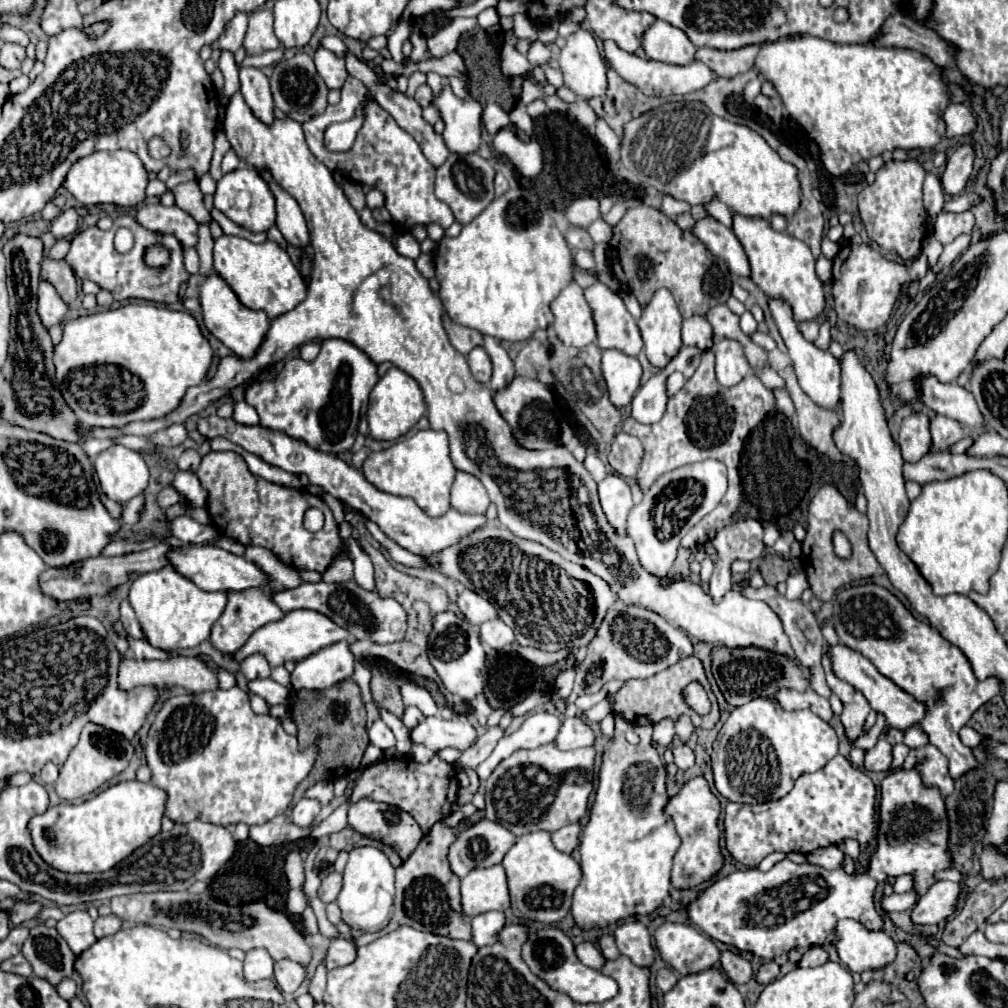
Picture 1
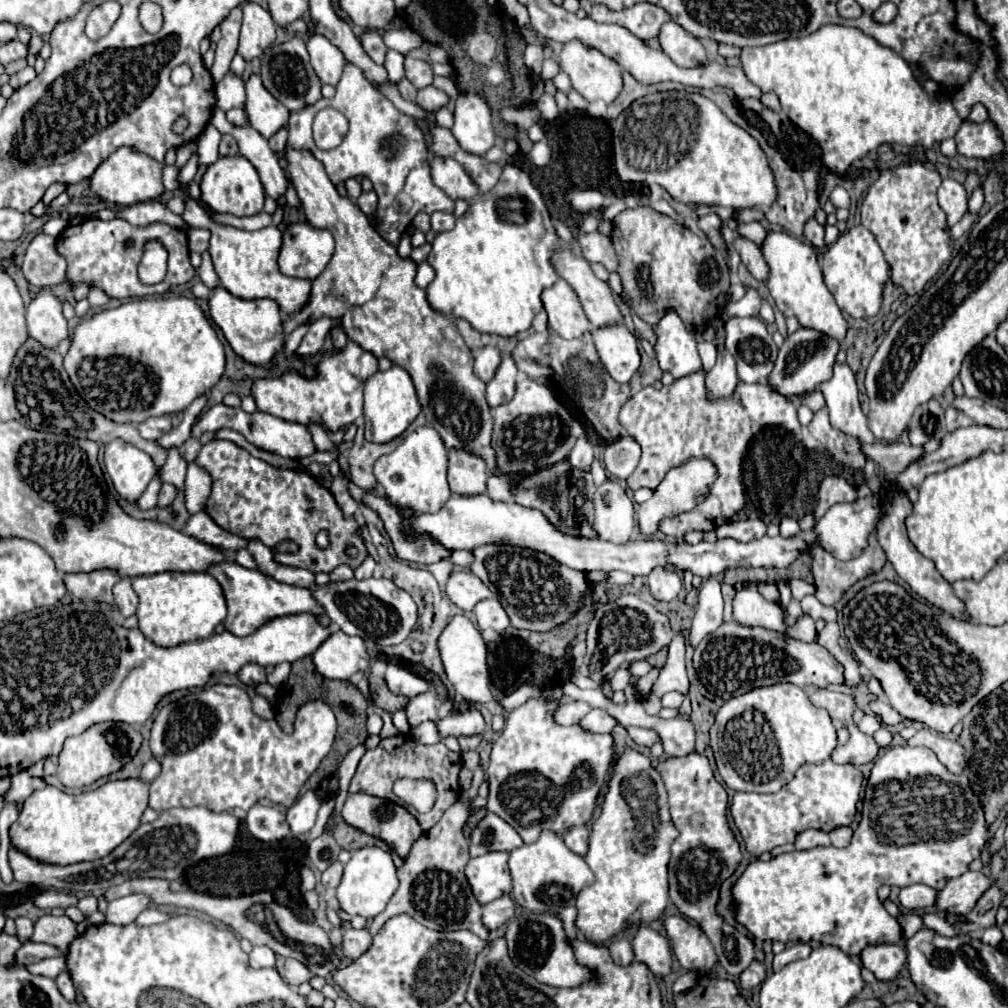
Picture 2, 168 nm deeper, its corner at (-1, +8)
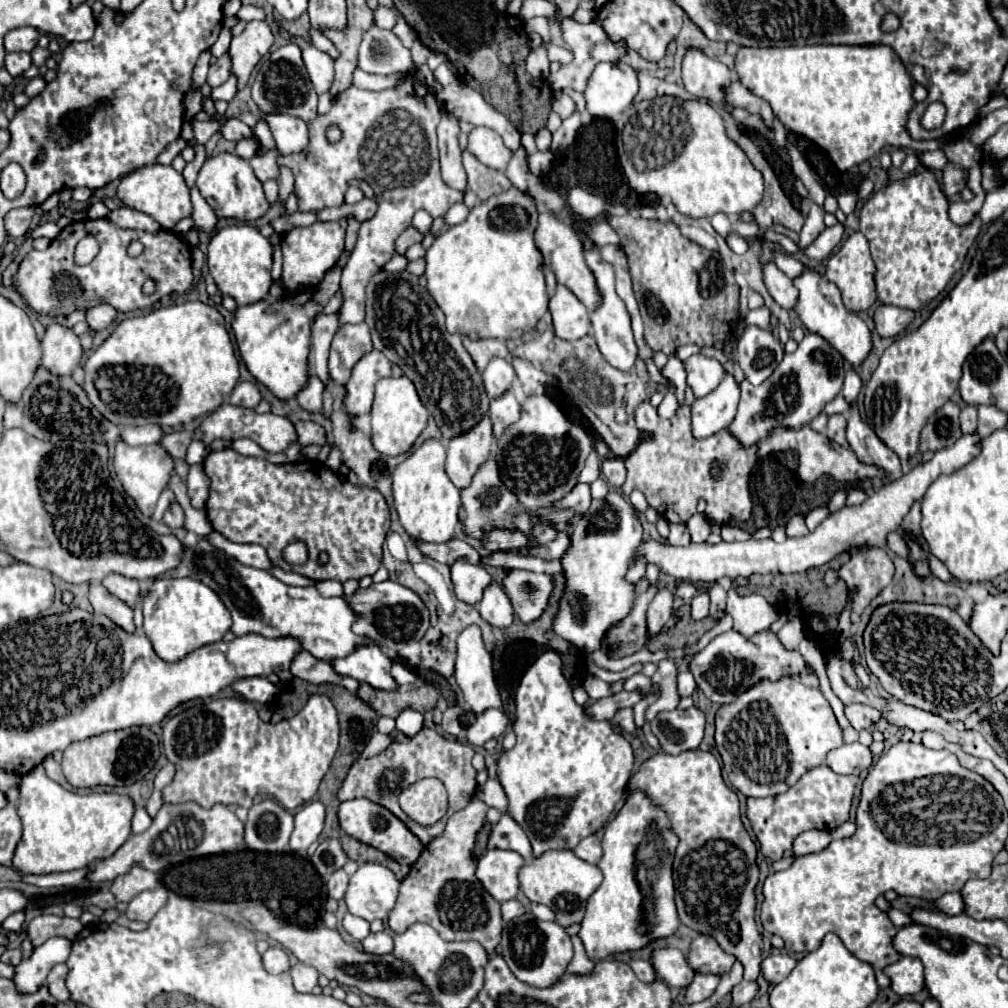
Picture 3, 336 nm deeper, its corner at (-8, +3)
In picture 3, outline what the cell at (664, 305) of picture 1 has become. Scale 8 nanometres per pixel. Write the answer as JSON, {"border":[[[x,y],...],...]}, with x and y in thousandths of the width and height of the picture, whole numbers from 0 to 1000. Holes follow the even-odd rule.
{"border":[[[696,350],[683,354],[679,358],[679,364],[683,370],[683,384],[688,388],[690,394],[702,392],[706,386],[710,386],[710,382],[714,380],[714,374],[718,374],[716,360]]]}

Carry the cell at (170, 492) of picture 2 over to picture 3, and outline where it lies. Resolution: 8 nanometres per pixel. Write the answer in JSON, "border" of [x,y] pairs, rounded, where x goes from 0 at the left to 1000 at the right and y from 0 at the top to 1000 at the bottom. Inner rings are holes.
{"border":[[[173,497],[173,499],[169,501],[169,505],[163,509],[163,519],[165,519],[167,523],[171,523],[171,525],[183,521],[183,507],[181,507],[181,503],[179,503],[177,497]]]}

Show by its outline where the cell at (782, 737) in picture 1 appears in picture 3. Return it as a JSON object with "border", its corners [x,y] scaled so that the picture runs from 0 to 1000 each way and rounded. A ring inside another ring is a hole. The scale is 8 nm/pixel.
{"border":[[[778,672],[778,676],[770,678],[754,676],[754,680],[748,680],[742,684],[742,688],[736,688],[726,699],[716,699],[710,707],[712,747],[724,777],[740,791],[764,791],[780,787],[802,763],[815,759],[821,745],[833,741],[835,737],[835,723],[819,691],[813,688],[813,684],[800,682],[790,672]]]}

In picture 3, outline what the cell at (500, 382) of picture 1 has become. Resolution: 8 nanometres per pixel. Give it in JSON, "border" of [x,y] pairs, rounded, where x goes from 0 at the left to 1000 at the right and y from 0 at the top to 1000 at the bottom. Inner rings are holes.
{"border":[[[506,384],[496,396],[486,398],[486,412],[490,422],[490,434],[496,434],[496,430],[508,422],[508,418],[514,418],[516,414],[516,400],[510,394],[510,386]]]}

